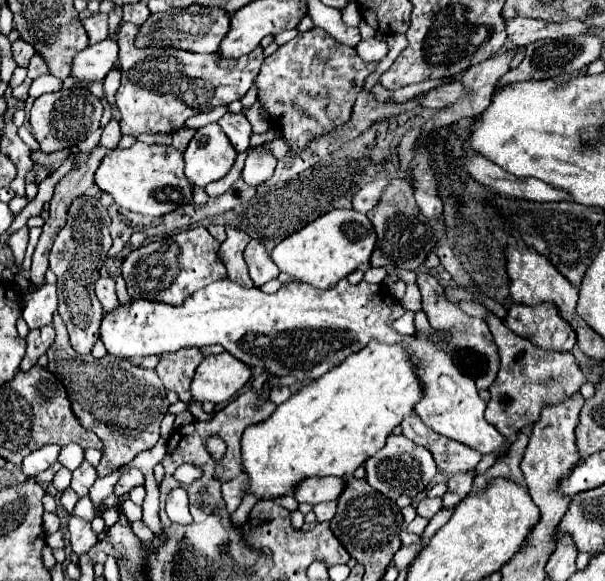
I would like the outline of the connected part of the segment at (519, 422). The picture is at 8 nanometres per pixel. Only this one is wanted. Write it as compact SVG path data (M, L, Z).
M489 316L485 320L491 328L495 344L501 356L499 374L489 388L491 400L485 410L487 422L495 424L495 428L507 436L509 442L515 442L515 432L527 424L535 424L545 406L561 404L563 400L579 394L579 388L587 384L585 374L581 372L575 356L571 352L551 352L533 346L529 340L513 334L501 318Z

